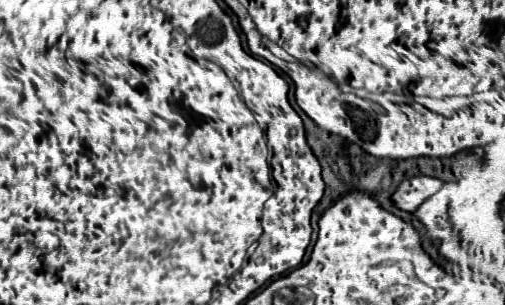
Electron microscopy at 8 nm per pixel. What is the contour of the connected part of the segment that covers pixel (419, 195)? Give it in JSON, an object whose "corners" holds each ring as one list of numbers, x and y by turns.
{"corners":[[415,176,399,184,397,192,393,194,393,200,397,208,413,212,417,210,429,196,439,192,443,188,443,180,435,176]]}

